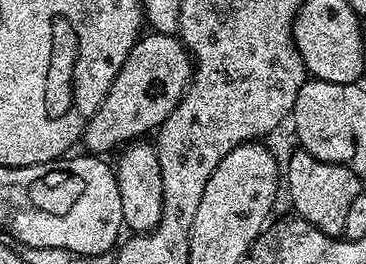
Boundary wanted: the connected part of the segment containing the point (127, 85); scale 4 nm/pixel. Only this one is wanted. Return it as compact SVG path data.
M154 31L144 32L129 51L125 63L121 63L121 71L117 71L101 107L97 107L97 111L89 119L81 138L82 148L87 148L84 150L91 155L107 155L110 149L116 148L115 150L118 150L136 139L146 138L143 136L150 129L151 132L158 130L159 126L165 123L165 119L169 119L169 115L183 98L183 93L187 90L187 84L191 81L192 72L191 54L188 53L178 36Z

